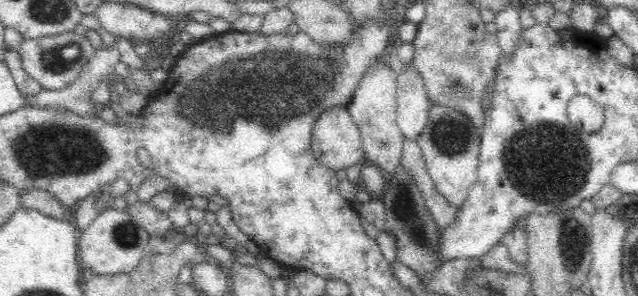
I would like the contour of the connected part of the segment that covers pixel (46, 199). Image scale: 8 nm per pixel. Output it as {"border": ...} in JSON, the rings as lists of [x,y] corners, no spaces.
{"border":[[[28,187],[22,194],[26,207],[39,209],[54,219],[66,220],[74,216],[74,207],[62,203],[47,187]]]}

